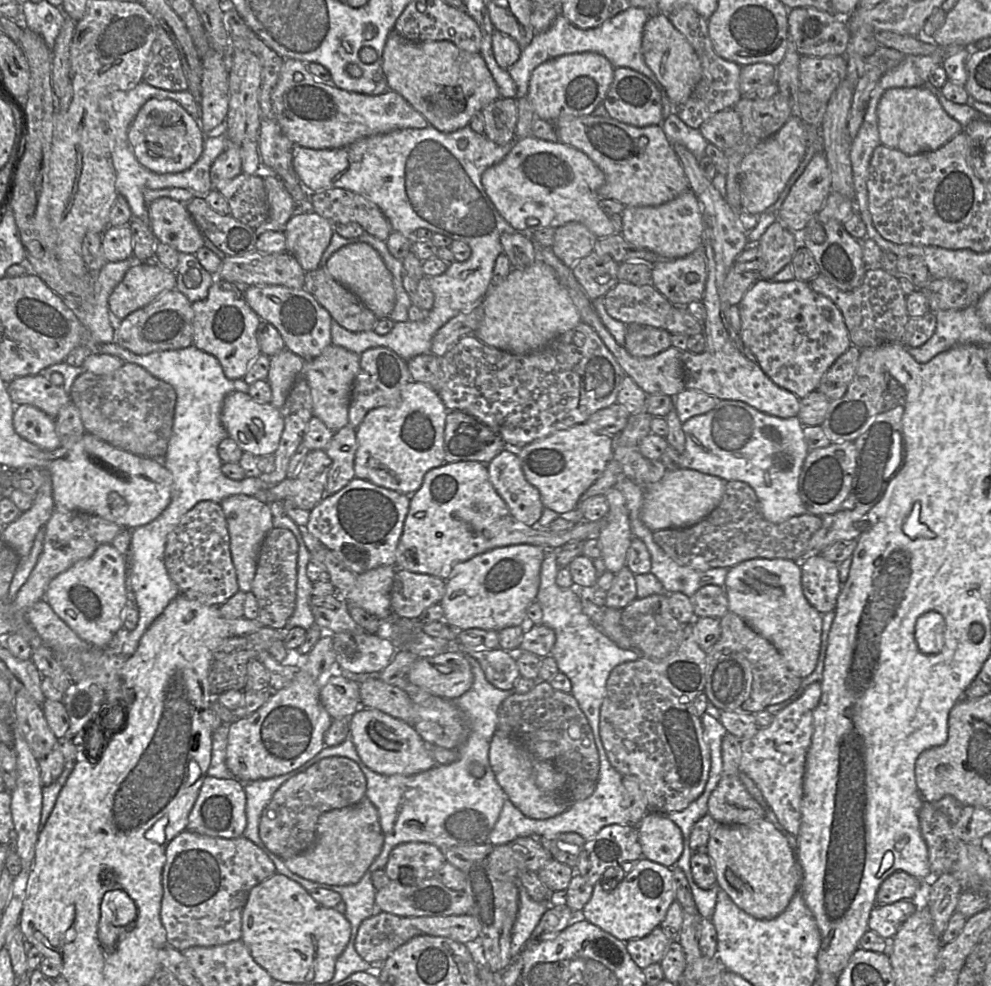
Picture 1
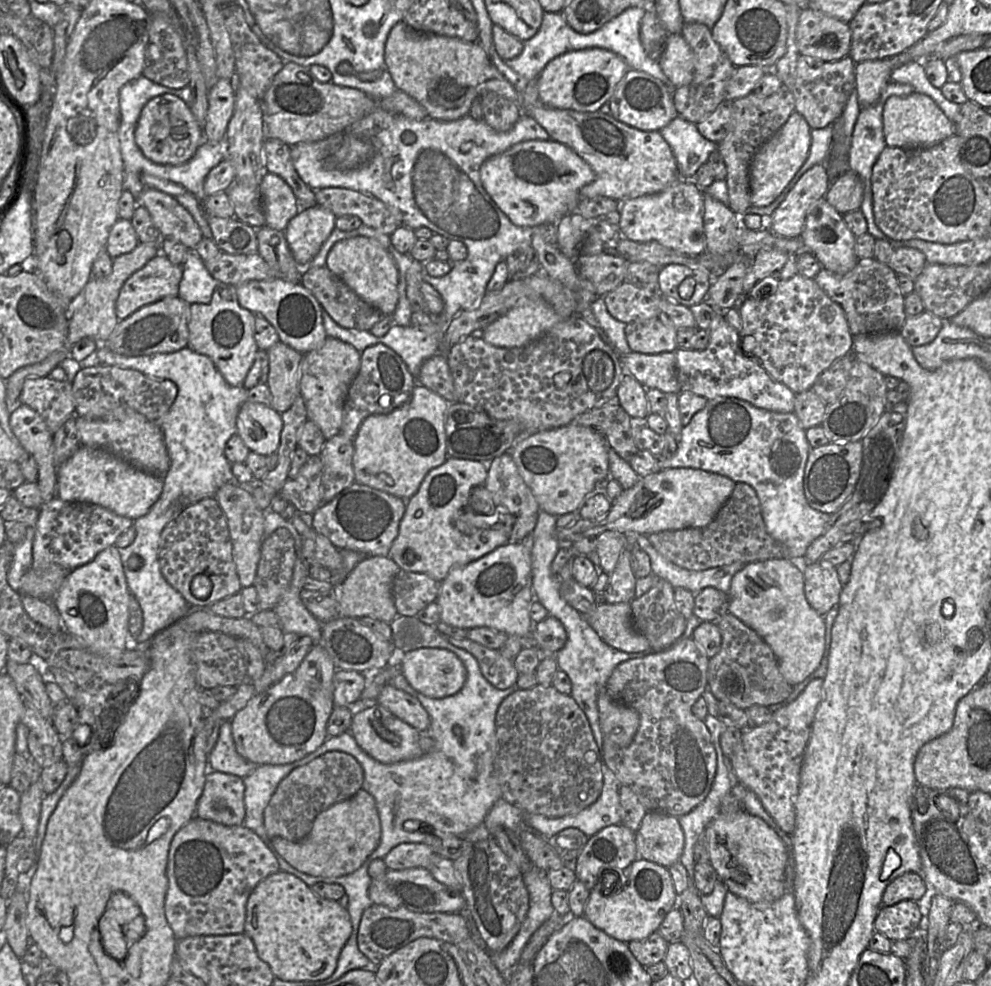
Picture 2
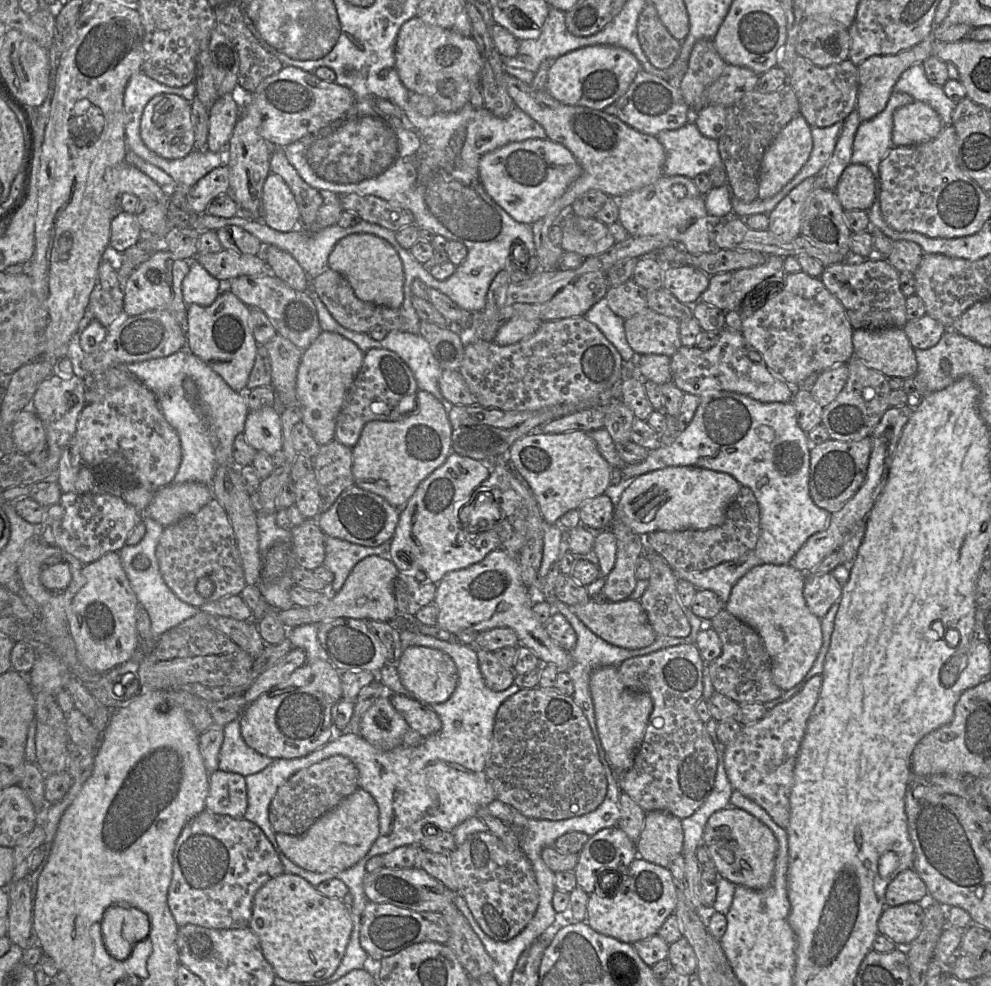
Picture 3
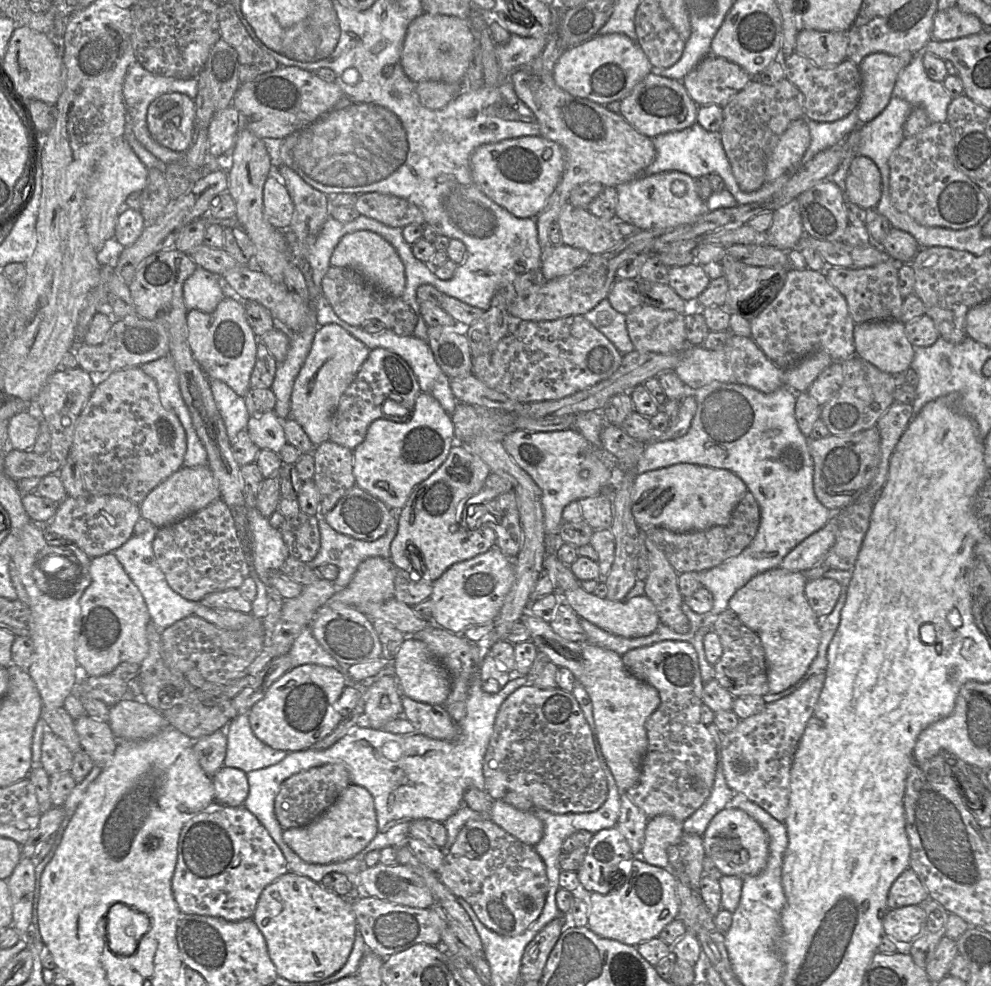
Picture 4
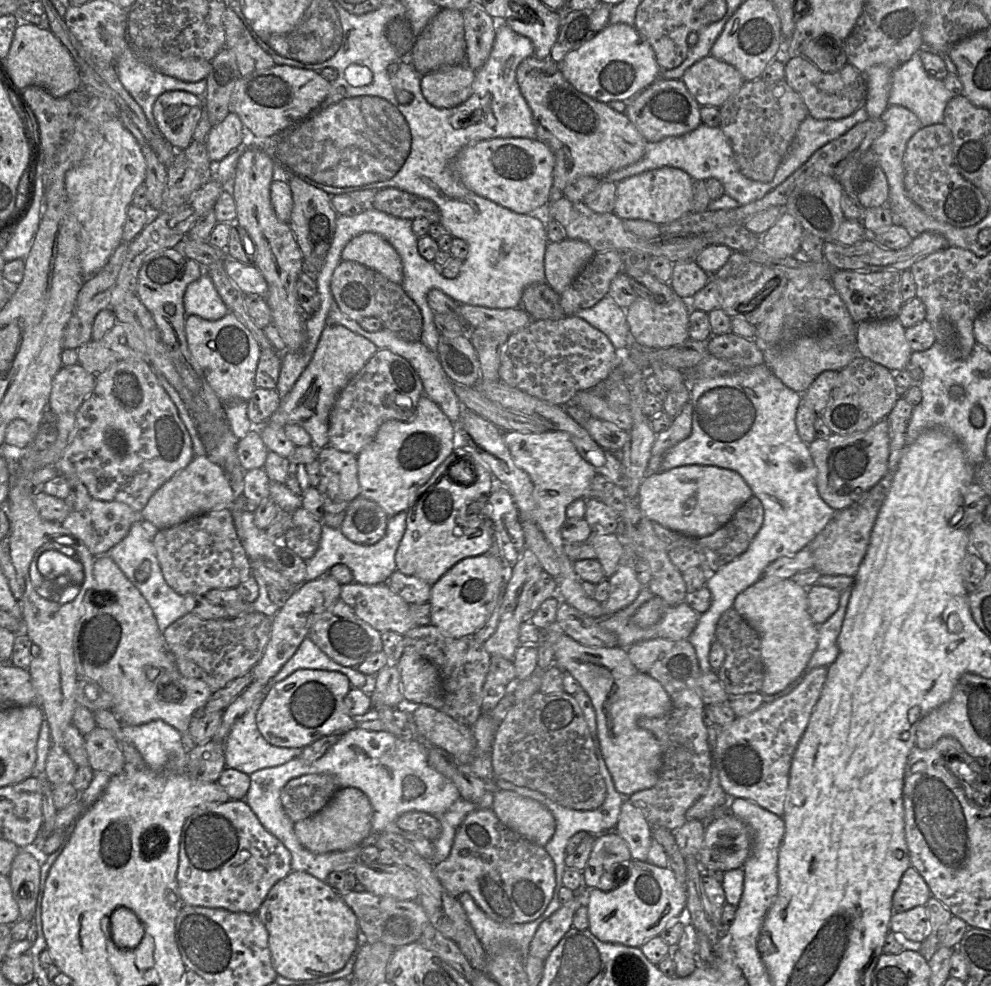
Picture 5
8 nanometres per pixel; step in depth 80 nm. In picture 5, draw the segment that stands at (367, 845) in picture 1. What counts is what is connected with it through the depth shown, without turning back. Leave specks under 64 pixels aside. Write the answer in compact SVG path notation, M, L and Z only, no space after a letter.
M355 787L341 788L318 813L296 822L294 832L299 842L316 854L345 851L358 845L372 831L373 808L368 796Z

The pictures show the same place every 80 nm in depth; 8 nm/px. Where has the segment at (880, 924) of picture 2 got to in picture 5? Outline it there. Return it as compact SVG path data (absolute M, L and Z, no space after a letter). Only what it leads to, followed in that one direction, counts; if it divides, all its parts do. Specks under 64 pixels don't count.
M917 906L904 912L893 913L890 931L903 938L922 943L929 932L929 917L925 906Z

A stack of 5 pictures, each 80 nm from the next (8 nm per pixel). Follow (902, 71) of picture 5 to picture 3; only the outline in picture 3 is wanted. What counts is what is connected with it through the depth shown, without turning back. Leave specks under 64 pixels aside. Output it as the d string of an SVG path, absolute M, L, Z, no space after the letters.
M915 63L898 78L894 92L909 94L914 100L930 105L944 125L952 125L955 103L944 93L943 87L931 84L926 78L922 63Z

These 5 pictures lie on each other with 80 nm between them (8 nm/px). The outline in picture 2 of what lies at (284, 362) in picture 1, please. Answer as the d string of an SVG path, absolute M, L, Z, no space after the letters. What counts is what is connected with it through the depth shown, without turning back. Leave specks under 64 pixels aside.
M279 341L267 350L269 373L266 384L271 395L271 407L280 414L288 410L300 395L300 363L303 354Z

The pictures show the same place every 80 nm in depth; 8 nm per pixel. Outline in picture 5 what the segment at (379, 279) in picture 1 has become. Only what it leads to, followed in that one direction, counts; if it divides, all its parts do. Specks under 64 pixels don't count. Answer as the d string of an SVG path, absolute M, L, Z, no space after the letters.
M364 232L351 239L341 254L342 261L355 261L374 269L390 281L402 284L403 263L396 249L381 235Z

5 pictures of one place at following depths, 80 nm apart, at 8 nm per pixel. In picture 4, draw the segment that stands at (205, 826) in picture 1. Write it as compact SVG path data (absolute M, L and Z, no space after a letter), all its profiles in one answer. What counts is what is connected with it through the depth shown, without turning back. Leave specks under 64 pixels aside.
M223 766L212 777L215 802L229 807L243 806L248 795L249 784L243 771Z

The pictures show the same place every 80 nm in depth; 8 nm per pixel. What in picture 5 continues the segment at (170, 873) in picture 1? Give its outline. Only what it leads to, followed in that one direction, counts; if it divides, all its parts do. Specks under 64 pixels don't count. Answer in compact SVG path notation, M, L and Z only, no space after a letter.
M245 800L208 803L186 820L180 838L177 882L184 905L256 914L270 889L291 869L291 854L258 820Z

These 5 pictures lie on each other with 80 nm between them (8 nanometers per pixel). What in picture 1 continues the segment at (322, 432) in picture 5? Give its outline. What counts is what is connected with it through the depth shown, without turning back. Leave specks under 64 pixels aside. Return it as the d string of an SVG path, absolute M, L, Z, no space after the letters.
M333 344L320 355L305 361L302 375L306 378L312 398L313 416L319 418L333 433L348 425L351 390L360 369L360 355Z

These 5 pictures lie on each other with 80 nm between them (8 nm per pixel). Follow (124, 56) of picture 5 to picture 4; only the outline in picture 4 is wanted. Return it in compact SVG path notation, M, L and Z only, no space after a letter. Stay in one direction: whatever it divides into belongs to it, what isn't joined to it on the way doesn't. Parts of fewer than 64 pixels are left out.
M135 61L128 69L123 82L123 97L126 107L126 122L131 123L135 138L157 159L165 165L178 162L183 159L184 153L172 151L157 143L147 128L146 115L150 103L158 96L165 93L179 92L193 99L196 97L198 84L196 78L186 80L164 77L153 74L144 69L138 61Z

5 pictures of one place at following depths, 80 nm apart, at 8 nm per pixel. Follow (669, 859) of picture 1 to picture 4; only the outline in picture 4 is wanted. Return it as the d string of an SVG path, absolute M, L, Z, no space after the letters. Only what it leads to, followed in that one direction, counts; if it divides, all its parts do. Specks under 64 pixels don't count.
M669 816L649 818L644 844L638 858L650 865L668 869L667 849L672 845L679 845L684 834L682 824Z

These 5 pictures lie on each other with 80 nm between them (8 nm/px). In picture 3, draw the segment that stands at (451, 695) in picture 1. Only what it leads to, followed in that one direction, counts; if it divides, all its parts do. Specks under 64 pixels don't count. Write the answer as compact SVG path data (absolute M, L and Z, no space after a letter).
M410 646L402 651L396 668L403 686L424 703L446 701L454 692L458 671L452 658L441 650L425 646Z

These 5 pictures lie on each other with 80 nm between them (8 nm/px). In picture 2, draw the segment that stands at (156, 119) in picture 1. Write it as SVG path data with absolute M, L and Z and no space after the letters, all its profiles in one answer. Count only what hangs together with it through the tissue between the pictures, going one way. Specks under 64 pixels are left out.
M162 94L149 100L143 107L134 138L147 159L156 164L176 166L189 161L195 155L204 140L204 133L188 104L173 94Z

